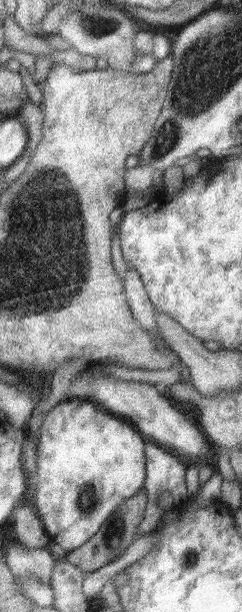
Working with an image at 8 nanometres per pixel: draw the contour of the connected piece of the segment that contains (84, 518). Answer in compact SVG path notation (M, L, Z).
M83 399L65 402L47 416L39 440L39 473L29 474L29 488L57 544L67 552L85 546L123 502L146 488L148 441L135 424Z

